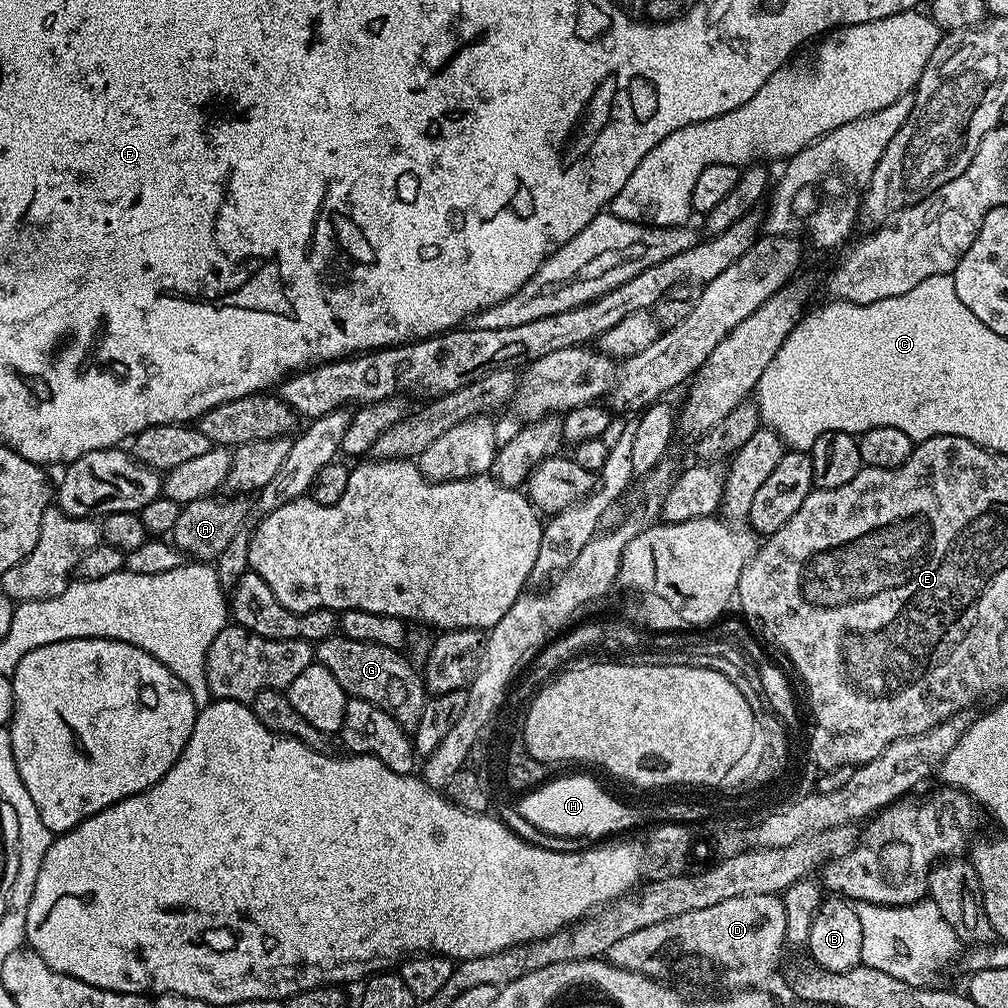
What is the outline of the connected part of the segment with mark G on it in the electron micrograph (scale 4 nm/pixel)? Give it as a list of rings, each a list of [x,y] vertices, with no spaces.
[[[343,634],[328,636],[314,648],[317,663],[325,665],[351,699],[370,702],[388,714],[407,732],[413,732],[425,709],[428,691],[423,677],[400,656],[397,649],[358,642]]]

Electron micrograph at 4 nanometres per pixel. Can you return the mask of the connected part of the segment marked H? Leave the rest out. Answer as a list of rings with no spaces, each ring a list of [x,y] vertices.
[[[587,774],[560,776],[533,788],[520,796],[515,803],[518,814],[526,822],[546,834],[561,835],[564,838],[590,838],[593,842],[604,842],[616,838],[619,832],[638,824],[638,818],[612,792],[597,788]]]

